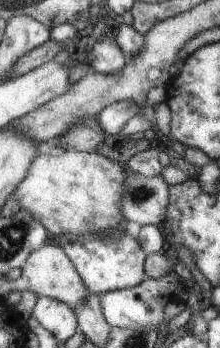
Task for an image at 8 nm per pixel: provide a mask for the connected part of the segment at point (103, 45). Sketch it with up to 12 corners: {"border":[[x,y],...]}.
{"border":[[106,36],[84,59],[103,75],[118,73],[125,63],[120,47]]}

